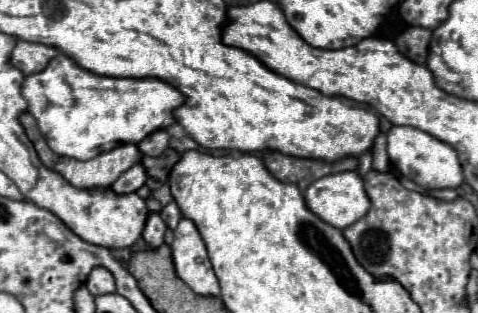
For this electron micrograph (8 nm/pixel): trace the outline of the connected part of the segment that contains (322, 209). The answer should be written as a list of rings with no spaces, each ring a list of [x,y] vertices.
[[[345,171],[345,173],[335,173],[335,175],[325,175],[317,181],[313,181],[307,191],[305,191],[305,203],[307,207],[325,223],[345,229],[351,223],[359,221],[367,211],[369,211],[369,197],[363,187],[363,179],[355,171]]]

